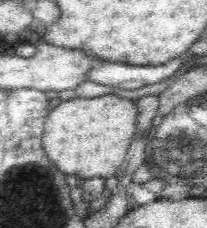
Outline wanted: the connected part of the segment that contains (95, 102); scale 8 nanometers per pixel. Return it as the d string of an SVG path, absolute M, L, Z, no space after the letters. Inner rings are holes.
M115 94L99 97L75 98L61 101L46 116L43 131L43 148L62 173L75 175L81 179L102 177L104 180L116 176L122 167L130 141L137 131L138 108L134 100ZM84 119L88 125L84 125ZM134 121L134 125L124 125Z

